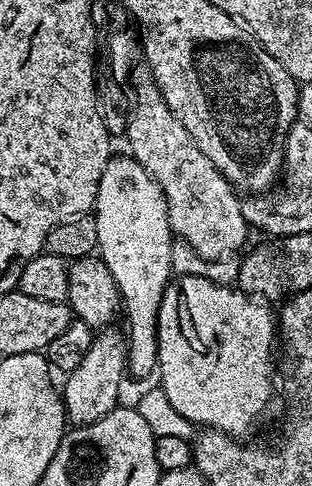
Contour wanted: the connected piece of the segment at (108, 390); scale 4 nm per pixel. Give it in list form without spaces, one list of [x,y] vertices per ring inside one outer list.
[[[108,327],[95,333],[93,343],[73,372],[66,374],[64,385],[61,385],[63,407],[67,411],[67,420],[72,426],[88,425],[101,419],[120,404],[119,388],[127,373],[127,338],[115,327]]]

